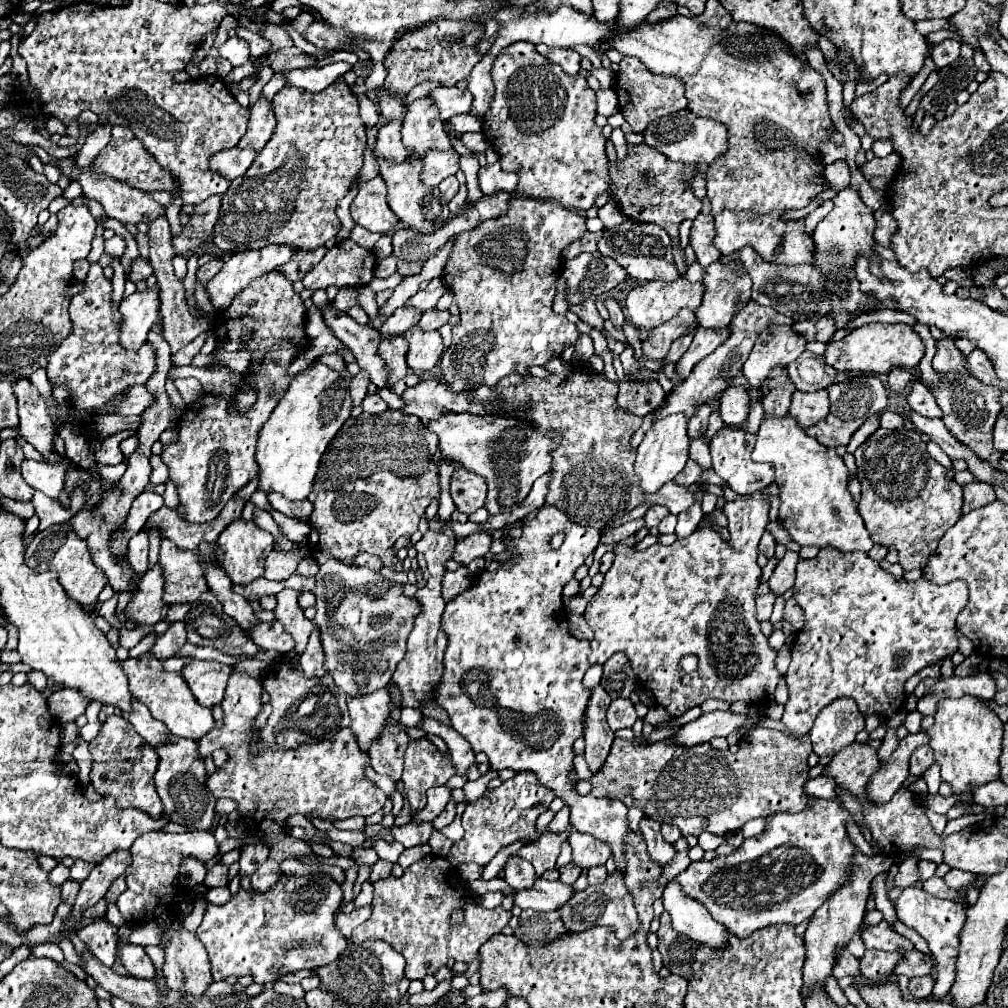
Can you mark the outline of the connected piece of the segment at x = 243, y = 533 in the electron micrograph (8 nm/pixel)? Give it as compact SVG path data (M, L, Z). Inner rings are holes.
M233 520L217 538L223 550L223 568L233 584L249 584L263 576L265 558L273 548L273 536L255 522Z

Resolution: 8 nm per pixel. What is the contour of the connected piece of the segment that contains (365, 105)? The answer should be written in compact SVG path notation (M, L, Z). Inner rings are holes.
M357 94L359 100L359 108L361 108L361 118L365 122L365 126L375 126L379 120L379 112L377 106L371 102L371 98L367 94Z

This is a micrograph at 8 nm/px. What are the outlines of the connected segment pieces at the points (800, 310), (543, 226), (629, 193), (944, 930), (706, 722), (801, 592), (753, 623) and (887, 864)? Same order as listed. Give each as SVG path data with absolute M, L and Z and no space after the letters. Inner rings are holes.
M743 248L731 256L721 256L721 264L741 264L752 280L751 298L763 306L771 306L773 310L791 316L795 320L801 318L817 318L827 314L829 298L825 290L825 278L813 268L813 264L777 264L777 262L767 262L753 250L753 248Z
M511 198L505 216L487 220L473 230L455 236L453 254L447 260L443 278L459 306L459 324L453 326L453 342L439 360L439 382L449 382L453 390L477 390L479 386L495 388L507 374L529 378L531 366L543 366L551 358L559 358L565 348L573 346L581 332L563 314L553 312L555 282L559 276L559 252L587 232L587 218L559 206L533 198Z
M629 144L629 156L625 160L617 160L615 164L609 164L609 187L597 200L595 206L603 206L607 202L607 194L613 192L617 204L621 206L623 214L637 222L653 222L667 230L667 234L673 240L675 248L675 262L679 272L683 274L687 268L683 264L683 250L679 246L679 224L687 218L695 218L701 212L701 200L695 198L695 194L687 188L687 182L695 176L695 166L689 164L675 164L669 162L661 152L651 150L651 146ZM641 170L647 170L647 174L653 178L653 182L645 182L639 174Z
M905 888L901 892L901 896L895 900L895 910L897 910L897 918L907 924L909 928L917 930L931 948L931 956L935 960L935 988L933 994L935 996L945 996L949 994L949 988L953 986L953 978L957 974L957 950L959 950L959 938L961 938L961 930L965 926L965 914L967 908L961 906L959 902L953 900L941 900L935 898L927 892L923 892L921 888Z
M707 712L701 714L697 720L683 724L669 740L677 742L681 746L697 746L703 742L709 742L715 736L729 736L739 726L755 726L755 720L747 720L745 714L733 714L733 712Z
M831 546L821 548L815 558L801 558L797 562L797 580L793 590L793 598L803 608L805 626L797 632L793 660L785 674L789 700L781 722L785 724L787 734L795 738L809 734L819 710L841 696L853 698L863 716L877 714L885 720L891 718L891 714L901 710L905 704L905 682L925 666L957 650L959 642L953 630L955 618L969 600L967 586L961 580L945 586L931 584L925 578L915 582L895 580L865 552L841 554Z
M755 492L745 500L725 502L723 512L729 518L729 540L723 540L713 528L697 528L687 538L675 540L669 546L657 542L643 552L631 550L631 546L637 542L635 536L621 540L613 550L615 560L605 574L603 586L589 600L583 614L595 634L591 640L591 650L597 662L603 664L611 654L625 652L643 688L651 690L655 702L659 702L659 706L663 706L671 716L681 716L689 708L701 706L709 698L725 700L729 704L745 700L747 704L767 706L773 702L775 688L783 678L775 668L777 650L769 646L755 616L755 594L761 578L757 544L769 522L767 498ZM683 654L695 654L699 658L697 670L687 674L679 668L679 658Z
M857 852L855 854L855 868L853 868L853 878L849 882L849 886L839 888L811 918L807 932L805 932L805 966L803 966L803 998L807 998L813 992L813 986L823 986L827 978L833 976L833 966L837 964L837 954L847 948L849 940L855 936L855 932L861 926L863 914L865 914L865 898L869 894L869 886L871 880L879 874L879 872L888 871L895 863L896 858L887 855L874 855L873 858Z

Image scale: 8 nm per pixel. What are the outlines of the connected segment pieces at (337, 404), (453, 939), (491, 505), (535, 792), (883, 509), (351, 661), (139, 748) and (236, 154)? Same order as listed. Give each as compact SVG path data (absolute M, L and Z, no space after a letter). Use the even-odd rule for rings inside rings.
M315 364L293 378L273 414L259 430L255 452L259 464L257 490L265 494L279 492L287 500L305 500L311 494L319 460L351 414L349 382L351 376L347 370L335 372L325 364Z
M431 854L429 858L405 868L401 878L389 876L373 882L375 898L371 904L371 918L353 930L351 942L387 942L407 960L405 976L409 980L421 980L427 974L435 974L449 960L461 960L469 964L477 956L479 946L509 924L511 912L503 912L503 908L485 910L471 900L466 886L461 886L457 892L457 876L453 874L447 884L447 868L449 864L445 858ZM459 906L465 906L465 924L461 928L449 928L449 912Z
M443 414L437 420L429 420L427 428L439 436L439 448L447 458L487 480L489 492L485 508L489 514L499 514L521 504L533 482L551 470L553 456L549 450L561 442L561 434L545 436L531 422L495 414Z
M517 772L515 778L503 782L495 790L487 790L483 798L467 804L463 812L463 828L465 836L461 842L453 844L447 860L453 866L459 866L463 862L475 862L479 866L485 866L501 848L509 846L515 840L527 840L533 842L539 838L539 832L535 830L535 820L541 812L545 812L555 798L553 790L545 790L541 782L537 782L535 774L529 772Z
M877 428L855 450L855 462L861 482L859 514L873 542L895 546L905 570L923 568L941 536L961 518L961 486L945 478L945 468L929 456L917 430Z
M325 562L317 576L315 576L315 590L313 590L317 602L315 602L315 626L321 634L321 646L325 654L325 670L333 676L337 686L349 696L361 696L371 694L375 690L381 690L389 684L395 666L405 656L405 640L413 628L413 620L419 612L419 604L413 602L403 594L401 584L383 578L379 572L359 568L355 564L345 562Z
M113 714L105 720L99 734L89 742L89 752L93 756L91 764L91 786L101 794L115 798L117 808L137 808L145 810L151 818L161 816L161 800L155 792L153 774L157 770L159 758L153 746L149 746L135 728L121 716Z
M229 148L213 154L213 158L209 158L209 168L225 178L235 180L249 170L253 160L255 160L255 152L251 148L245 148L245 150Z

